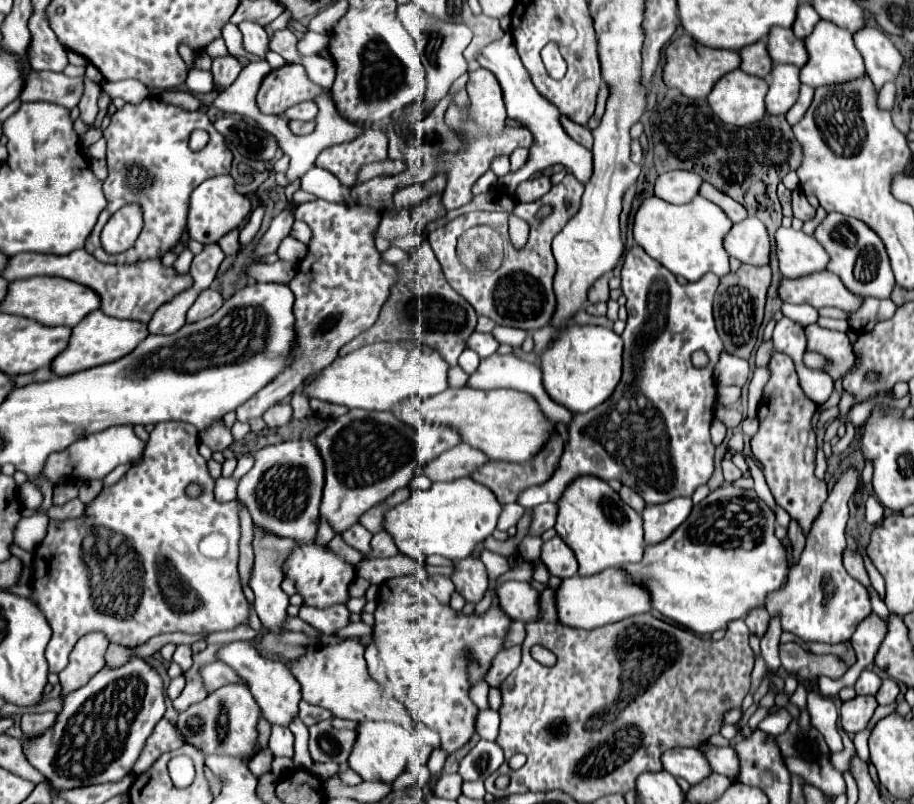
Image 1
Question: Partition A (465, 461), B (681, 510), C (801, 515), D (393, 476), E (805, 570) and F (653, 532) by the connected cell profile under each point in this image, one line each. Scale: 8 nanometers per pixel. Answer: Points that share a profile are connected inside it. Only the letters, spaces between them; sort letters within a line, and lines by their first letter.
A
B F
C
D
E

